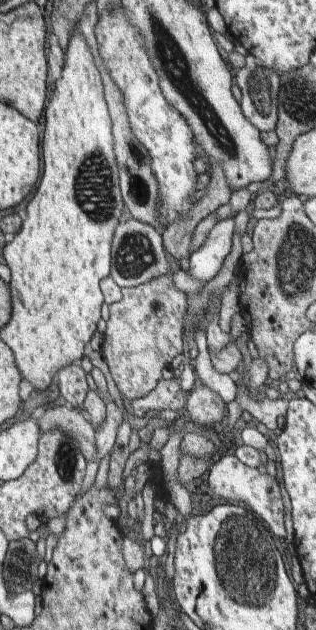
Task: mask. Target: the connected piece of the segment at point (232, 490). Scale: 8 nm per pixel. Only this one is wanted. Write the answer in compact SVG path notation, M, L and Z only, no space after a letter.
M233 452L223 453L221 459L212 463L207 473L209 487L223 497L225 501L235 501L235 503L245 503L249 510L252 510L260 518L267 528L273 534L279 537L285 537L285 507L281 499L281 489L277 478L273 479L271 475L261 473L259 469L253 469L244 463L241 463Z

